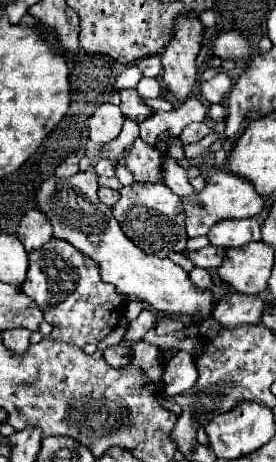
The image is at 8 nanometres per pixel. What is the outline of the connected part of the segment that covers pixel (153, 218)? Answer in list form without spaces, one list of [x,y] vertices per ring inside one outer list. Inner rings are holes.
[[[133,182],[119,190],[121,198],[111,206],[115,220],[127,238],[147,254],[167,258],[169,252],[181,252],[187,244],[185,234],[185,214],[181,214],[181,198],[171,192],[163,182]]]

